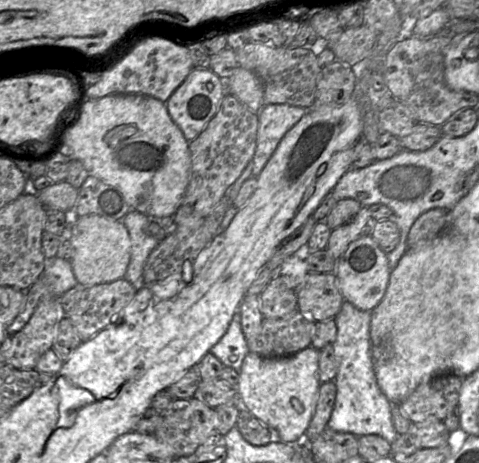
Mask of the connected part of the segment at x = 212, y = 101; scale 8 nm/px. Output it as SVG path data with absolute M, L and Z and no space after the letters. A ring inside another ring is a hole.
M193 68L165 105L172 121L180 129L184 138L191 142L204 130L216 114L226 93L225 82L212 70Z

